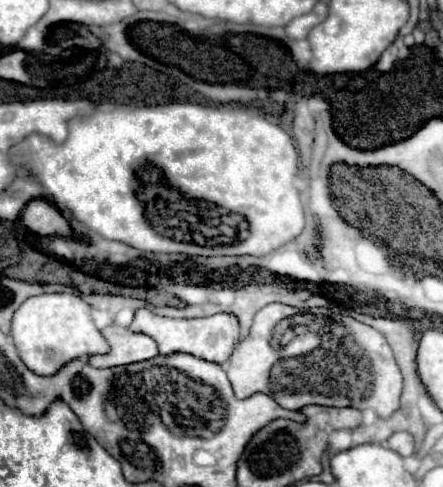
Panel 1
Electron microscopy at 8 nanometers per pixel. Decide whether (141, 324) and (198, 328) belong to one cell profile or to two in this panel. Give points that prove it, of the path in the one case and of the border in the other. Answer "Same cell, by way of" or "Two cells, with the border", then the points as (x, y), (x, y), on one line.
Same cell, by way of (169, 331)

